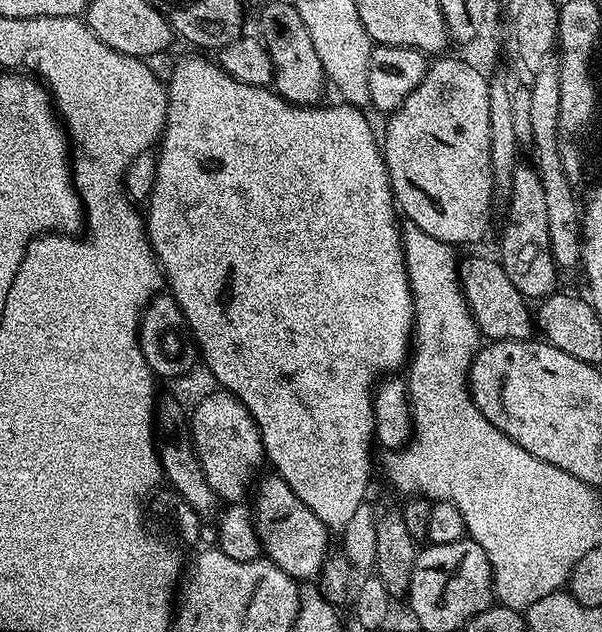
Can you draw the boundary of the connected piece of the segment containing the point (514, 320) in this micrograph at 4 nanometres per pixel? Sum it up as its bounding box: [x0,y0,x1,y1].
[460,257,535,341]

